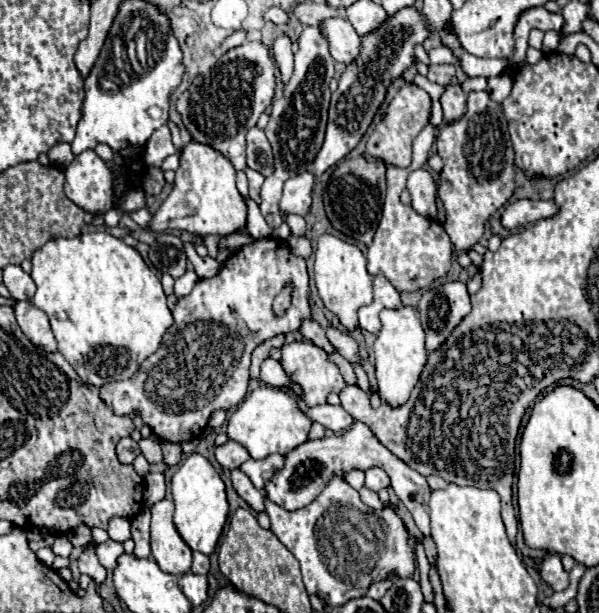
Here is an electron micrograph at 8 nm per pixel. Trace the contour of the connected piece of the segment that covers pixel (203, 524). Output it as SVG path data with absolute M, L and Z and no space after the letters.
M190 454L172 476L172 496L176 504L174 524L184 542L202 554L212 554L228 518L228 500L224 482L214 466L202 454Z

